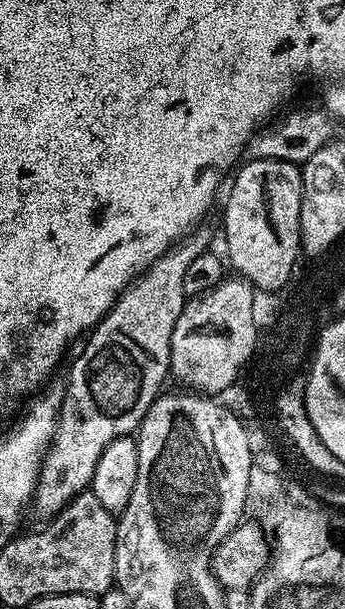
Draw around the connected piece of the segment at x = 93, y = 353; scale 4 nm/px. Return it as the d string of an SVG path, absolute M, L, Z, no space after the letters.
M199 227L181 243L151 263L133 283L126 286L117 303L102 316L92 332L85 338L82 354L70 367L70 379L64 384L62 409L58 412L58 425L54 428L54 441L42 458L42 469L38 472L38 483L34 491L32 509L42 519L53 518L76 494L87 492L96 463L104 455L104 447L121 437L131 436L142 424L144 415L152 403L163 392L162 384L168 381L170 371L170 348L172 331L176 331L176 319L186 306L188 295L184 291L184 275L196 259L196 255L211 248L210 233L206 227Z

